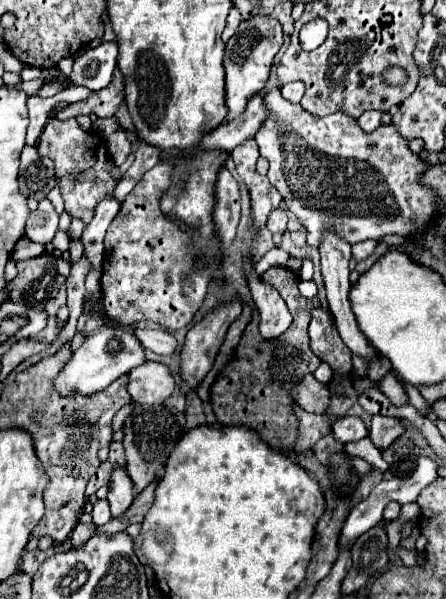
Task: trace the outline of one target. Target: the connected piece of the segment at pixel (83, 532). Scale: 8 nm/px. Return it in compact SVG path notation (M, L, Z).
M88 519L80 525L76 525L76 529L71 534L72 547L77 548L84 545L94 533L96 533L96 525Z

